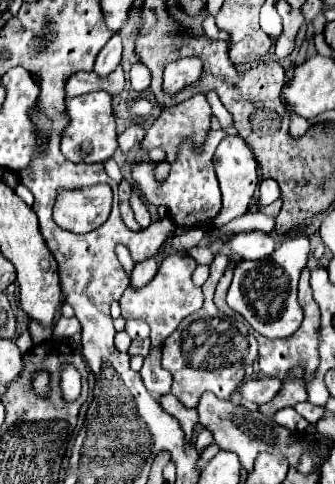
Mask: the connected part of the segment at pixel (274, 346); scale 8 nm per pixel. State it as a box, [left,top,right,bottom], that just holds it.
[253,269,319,383]

